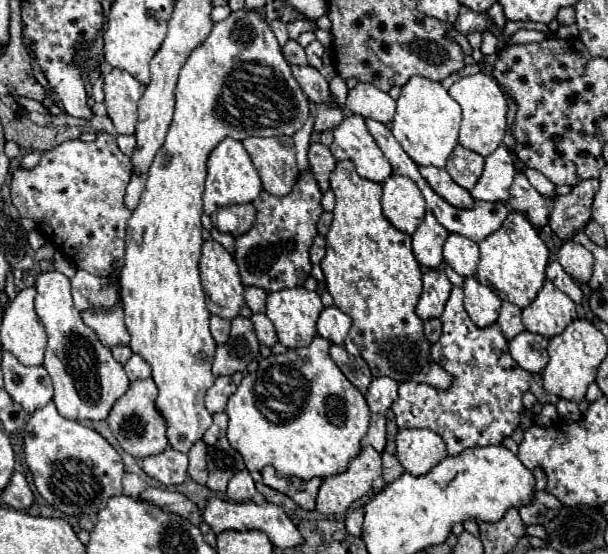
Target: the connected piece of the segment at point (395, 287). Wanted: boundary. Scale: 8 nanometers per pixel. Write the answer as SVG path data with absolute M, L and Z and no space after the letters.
M338 161L334 171L330 173L330 189L336 197L336 207L332 211L334 219L330 225L330 231L326 233L326 257L322 259L320 267L324 271L328 293L334 299L334 305L342 309L352 319L350 333L344 341L344 347L348 353L362 357L374 377L392 377L394 381L418 381L428 383L440 389L448 389L452 383L452 377L436 363L432 363L430 357L430 343L424 337L422 319L416 315L416 303L422 293L422 271L420 263L416 261L412 253L412 239L408 233L398 231L392 227L392 223L382 213L382 185L362 179L356 173L354 163Z

